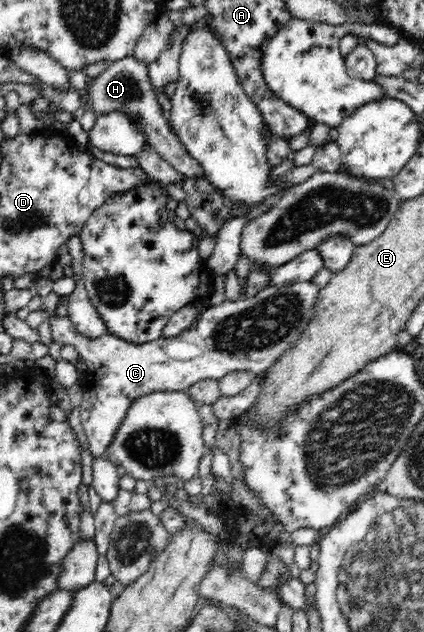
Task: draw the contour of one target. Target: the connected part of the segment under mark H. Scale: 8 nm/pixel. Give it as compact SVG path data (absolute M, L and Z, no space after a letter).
M133 56L111 61L96 77L89 77L87 86L89 88L89 98L85 99L79 95L79 90L69 87L66 91L61 91L47 83L37 81L40 88L39 97L52 102L57 108L62 108L65 112L74 114L76 110L93 110L96 116L101 114L109 114L113 110L123 110L126 114L130 114L138 127L144 132L148 145L153 148L163 160L174 166L174 169L185 177L203 177L206 174L203 172L203 167L196 159L191 158L187 153L186 146L181 144L181 141L174 135L170 129L167 118L163 113L161 104L157 101L157 92L155 86L149 81L149 73L147 70L148 64L145 64Z

